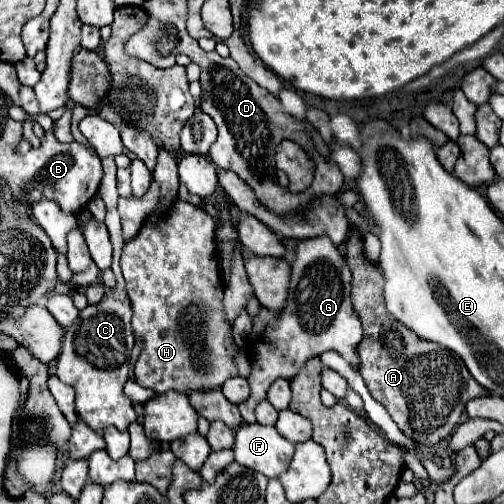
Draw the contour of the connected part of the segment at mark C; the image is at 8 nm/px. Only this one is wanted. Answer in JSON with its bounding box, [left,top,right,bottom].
[57,274,137,432]

